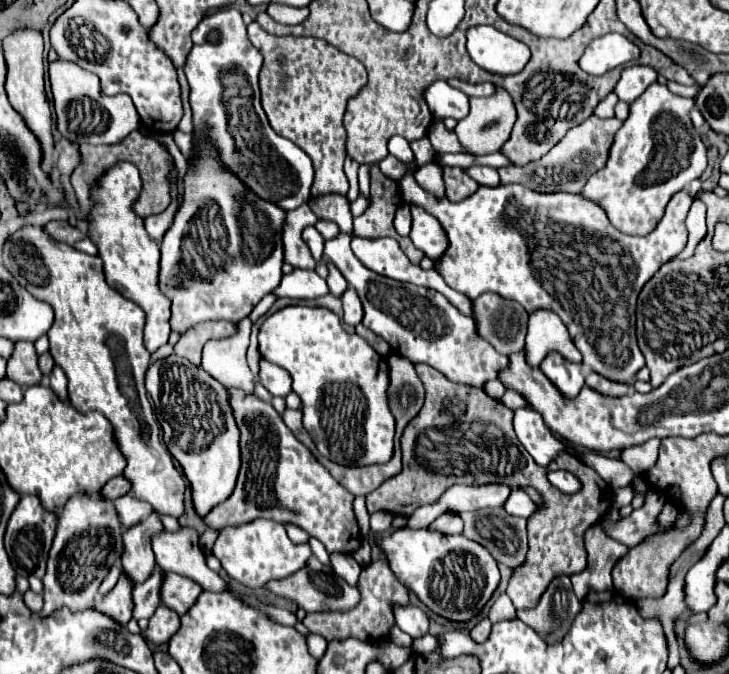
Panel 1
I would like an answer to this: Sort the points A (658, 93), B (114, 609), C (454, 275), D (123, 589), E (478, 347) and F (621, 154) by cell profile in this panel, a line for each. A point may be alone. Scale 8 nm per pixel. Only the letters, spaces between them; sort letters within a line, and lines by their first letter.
A F
B D
C
E

